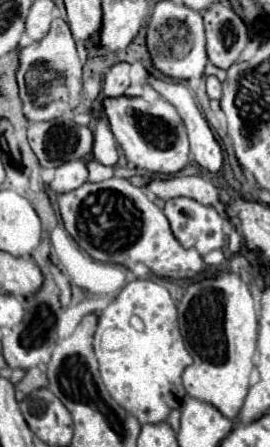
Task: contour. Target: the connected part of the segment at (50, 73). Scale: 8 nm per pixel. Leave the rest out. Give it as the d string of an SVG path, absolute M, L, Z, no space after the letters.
M55 18L50 27L49 34L43 40L33 42L19 51L21 66L17 70L17 82L19 96L23 100L23 112L29 122L59 118L63 112L75 110L81 102L83 64L77 54L75 40L63 18Z

